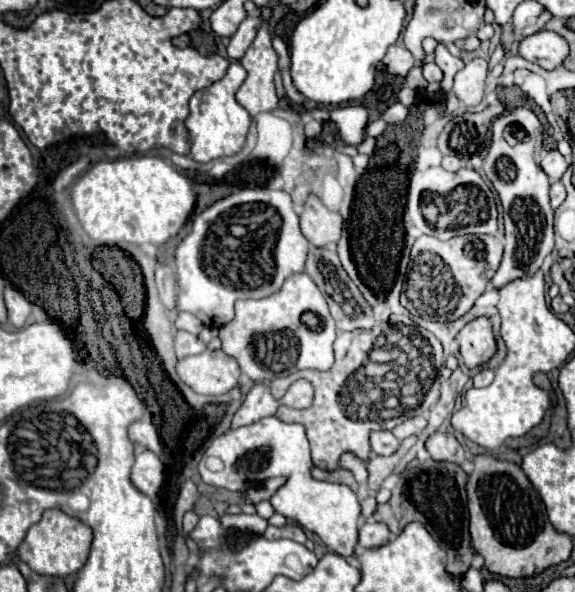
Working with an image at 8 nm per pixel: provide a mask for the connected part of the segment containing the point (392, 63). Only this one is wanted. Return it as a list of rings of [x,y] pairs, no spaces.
[[[390,46],[384,56],[384,66],[388,68],[390,74],[406,76],[408,70],[412,68],[412,60],[414,56],[404,46]]]

